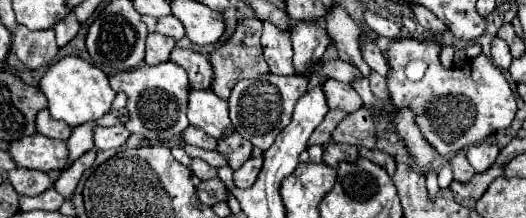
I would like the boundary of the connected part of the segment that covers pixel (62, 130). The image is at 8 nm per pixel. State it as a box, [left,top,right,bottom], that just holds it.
[36,110,70,140]

